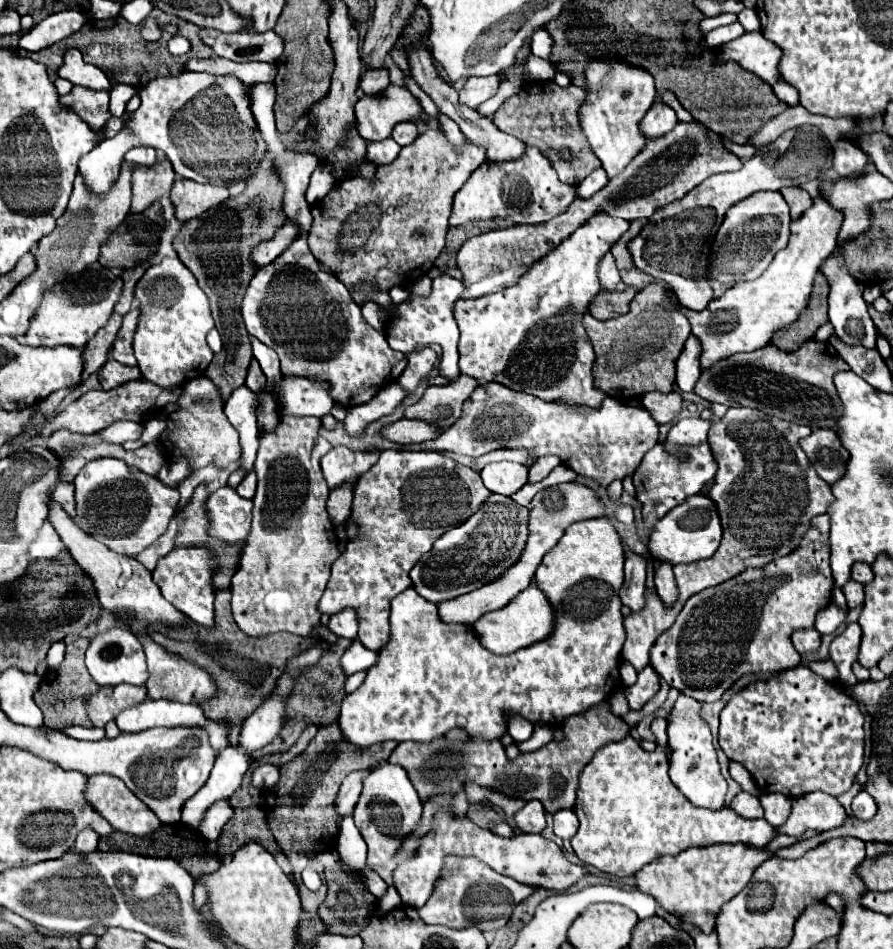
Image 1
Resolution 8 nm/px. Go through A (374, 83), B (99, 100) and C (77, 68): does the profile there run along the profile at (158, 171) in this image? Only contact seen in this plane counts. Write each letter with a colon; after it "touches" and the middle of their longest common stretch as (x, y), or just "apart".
A: apart
B: apart
C: apart

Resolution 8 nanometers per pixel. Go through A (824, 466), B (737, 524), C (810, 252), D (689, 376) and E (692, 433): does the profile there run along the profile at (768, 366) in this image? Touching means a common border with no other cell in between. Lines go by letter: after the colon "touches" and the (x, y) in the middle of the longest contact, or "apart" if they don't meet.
A: touches (824, 427)
B: touches (772, 416)
C: touches (733, 354)
D: touches (696, 381)
E: apart

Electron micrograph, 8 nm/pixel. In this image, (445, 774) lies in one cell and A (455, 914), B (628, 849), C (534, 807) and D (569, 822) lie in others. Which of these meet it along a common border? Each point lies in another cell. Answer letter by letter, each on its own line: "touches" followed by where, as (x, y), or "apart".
A: apart
B: touches (587, 764)
C: touches (540, 802)
D: touches (562, 809)

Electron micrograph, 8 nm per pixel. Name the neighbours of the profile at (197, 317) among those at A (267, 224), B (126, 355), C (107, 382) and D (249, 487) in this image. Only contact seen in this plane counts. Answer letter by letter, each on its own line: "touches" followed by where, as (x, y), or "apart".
A: touches (200, 288)
B: touches (134, 334)
C: touches (140, 371)
D: apart

